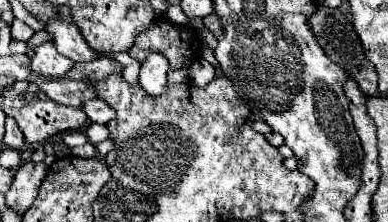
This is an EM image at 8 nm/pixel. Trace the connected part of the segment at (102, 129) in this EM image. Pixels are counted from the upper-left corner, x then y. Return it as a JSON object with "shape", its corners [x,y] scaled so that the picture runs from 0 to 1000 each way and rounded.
{"shape":[[[240,550],[229,577],[224,577],[224,622],[235,649],[255,649],[260,631],[276,631],[281,622],[281,577],[276,559],[250,559]]]}

